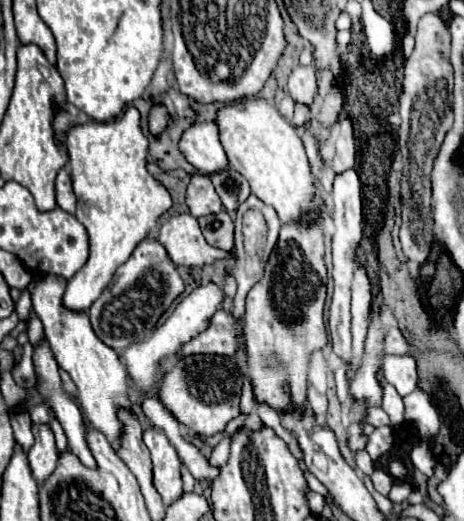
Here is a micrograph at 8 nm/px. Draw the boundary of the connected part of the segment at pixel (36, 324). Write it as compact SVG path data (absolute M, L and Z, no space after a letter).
M31 311L31 319L29 319L29 329L27 329L27 335L29 335L29 341L31 345L39 345L39 341L43 341L43 325L41 321L37 319L37 315Z

